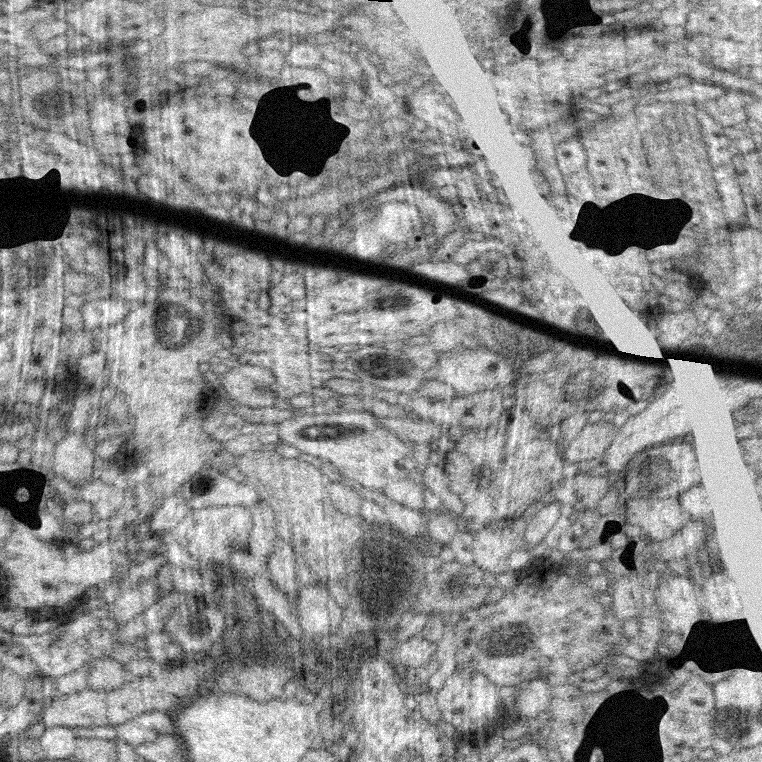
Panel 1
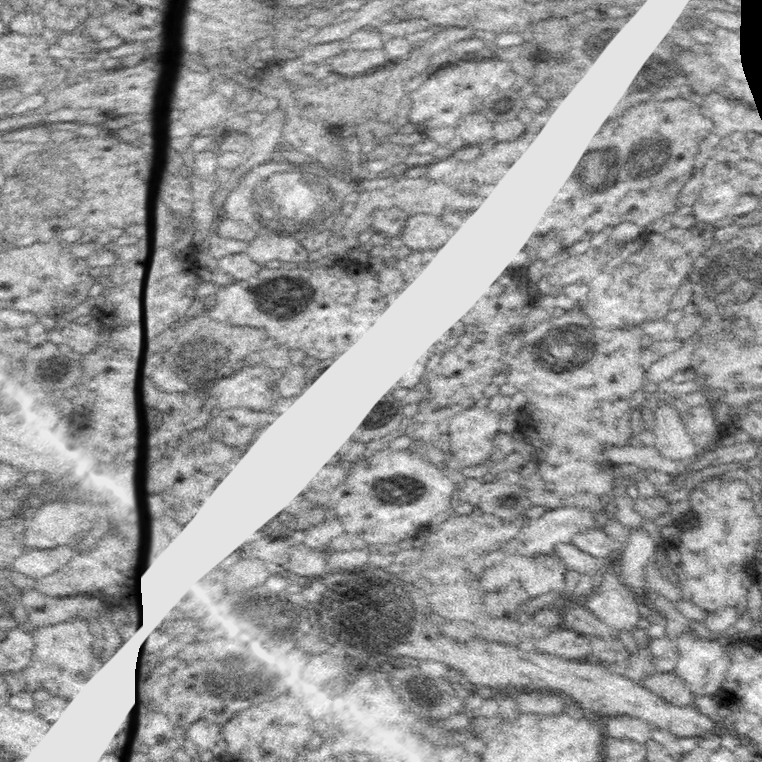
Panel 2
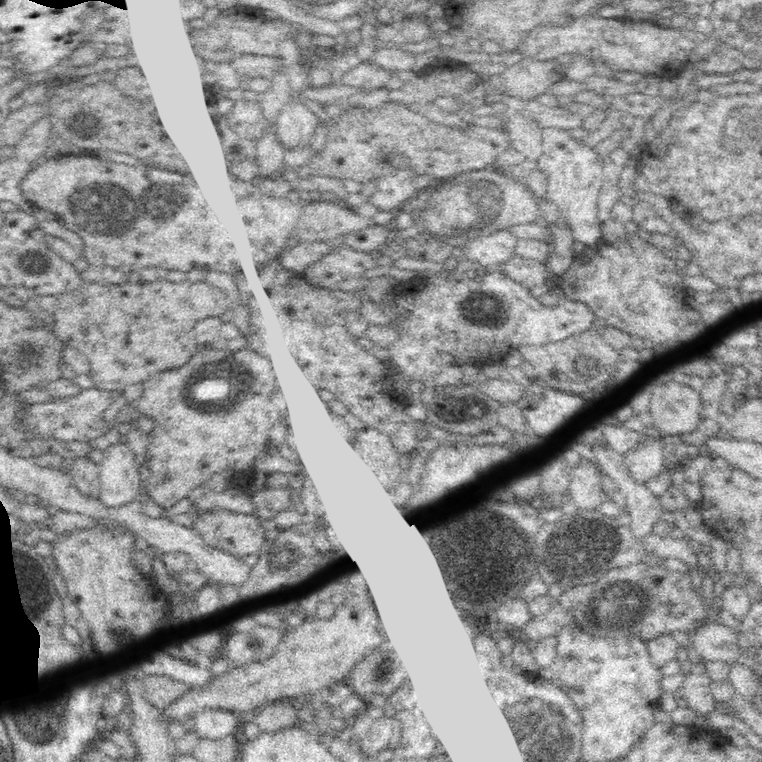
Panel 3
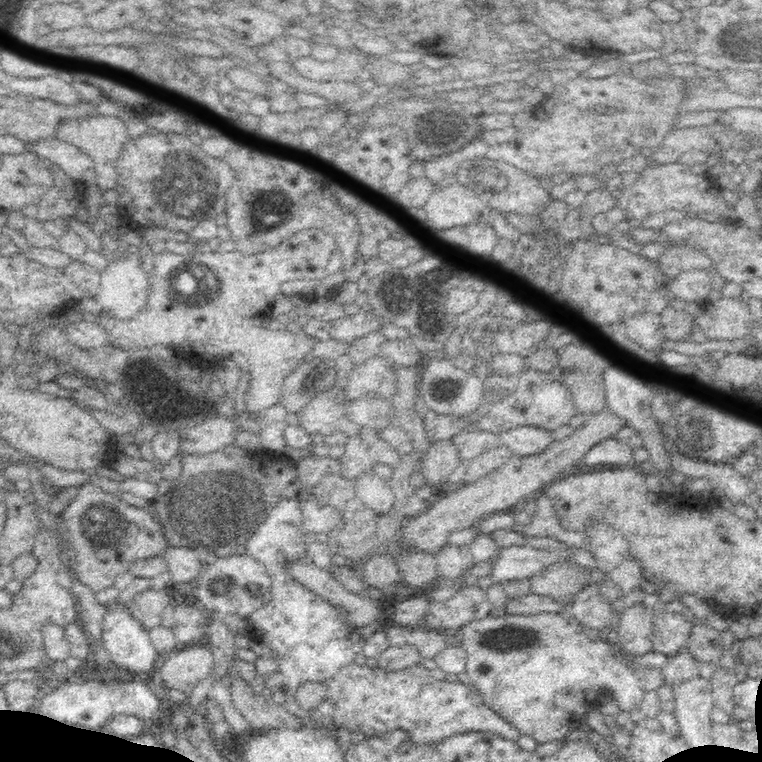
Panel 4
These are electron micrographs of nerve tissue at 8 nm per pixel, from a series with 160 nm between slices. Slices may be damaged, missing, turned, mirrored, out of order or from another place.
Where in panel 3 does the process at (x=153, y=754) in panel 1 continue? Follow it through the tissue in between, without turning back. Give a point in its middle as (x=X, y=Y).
(x=218, y=758)

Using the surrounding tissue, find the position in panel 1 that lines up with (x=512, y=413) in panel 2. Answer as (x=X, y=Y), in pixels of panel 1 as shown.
(x=220, y=380)

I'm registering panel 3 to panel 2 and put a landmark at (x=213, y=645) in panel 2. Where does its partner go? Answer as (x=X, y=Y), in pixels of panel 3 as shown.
(x=639, y=566)

